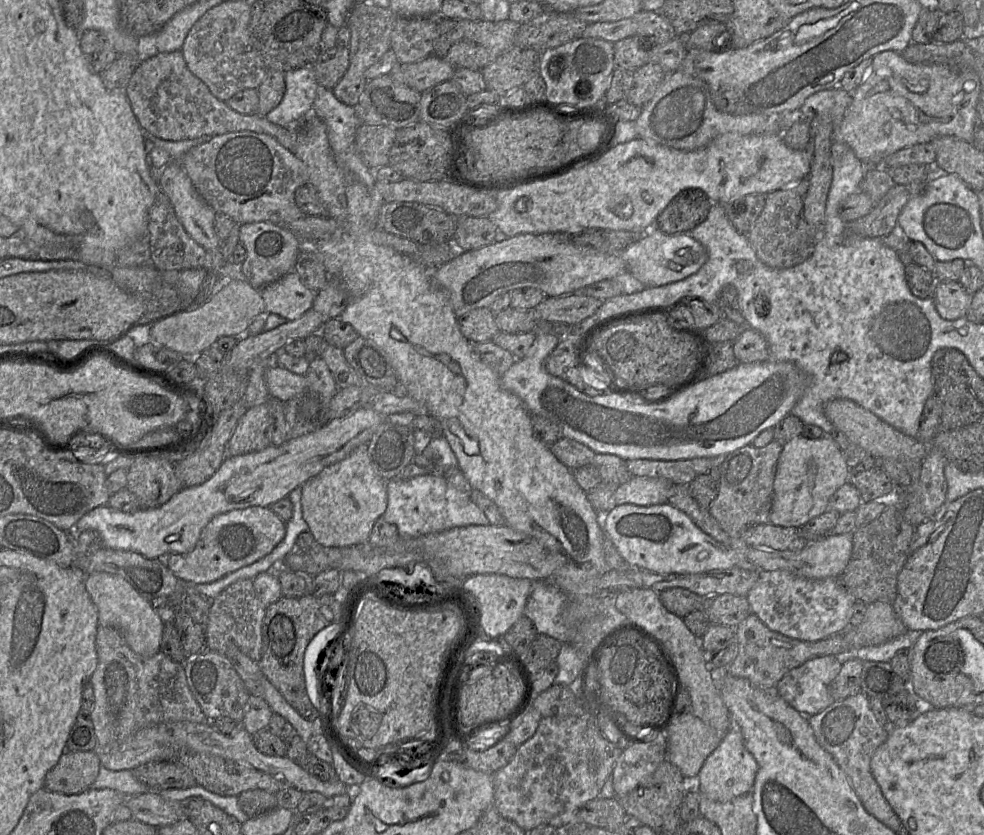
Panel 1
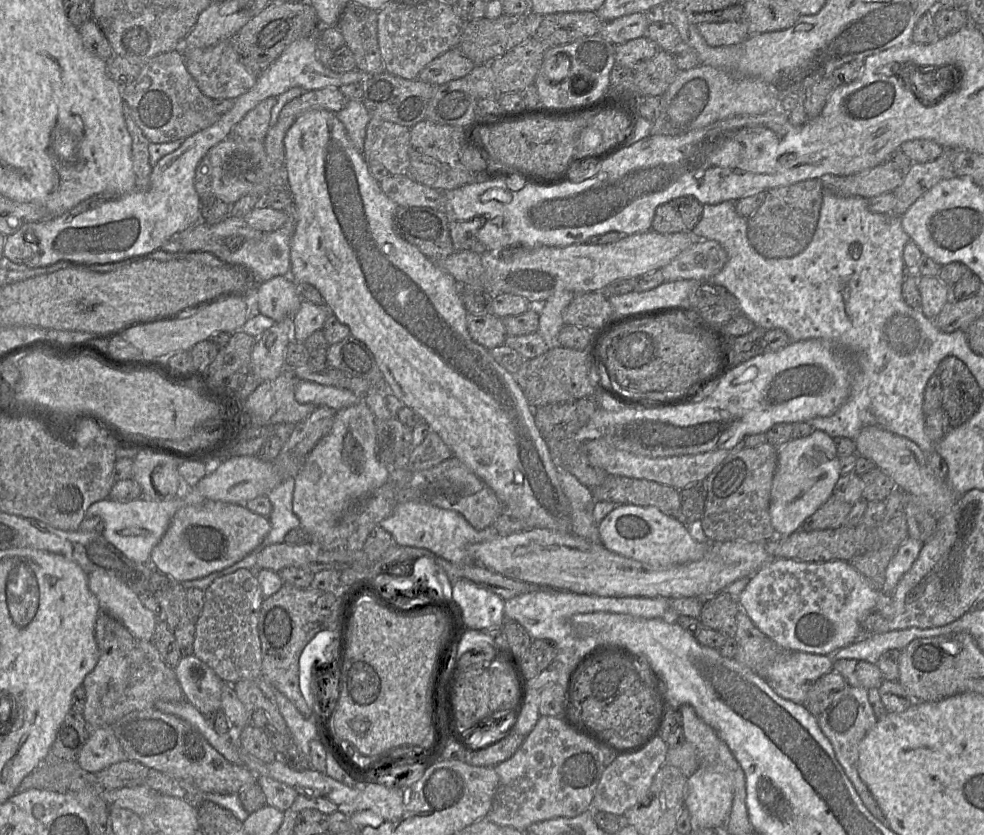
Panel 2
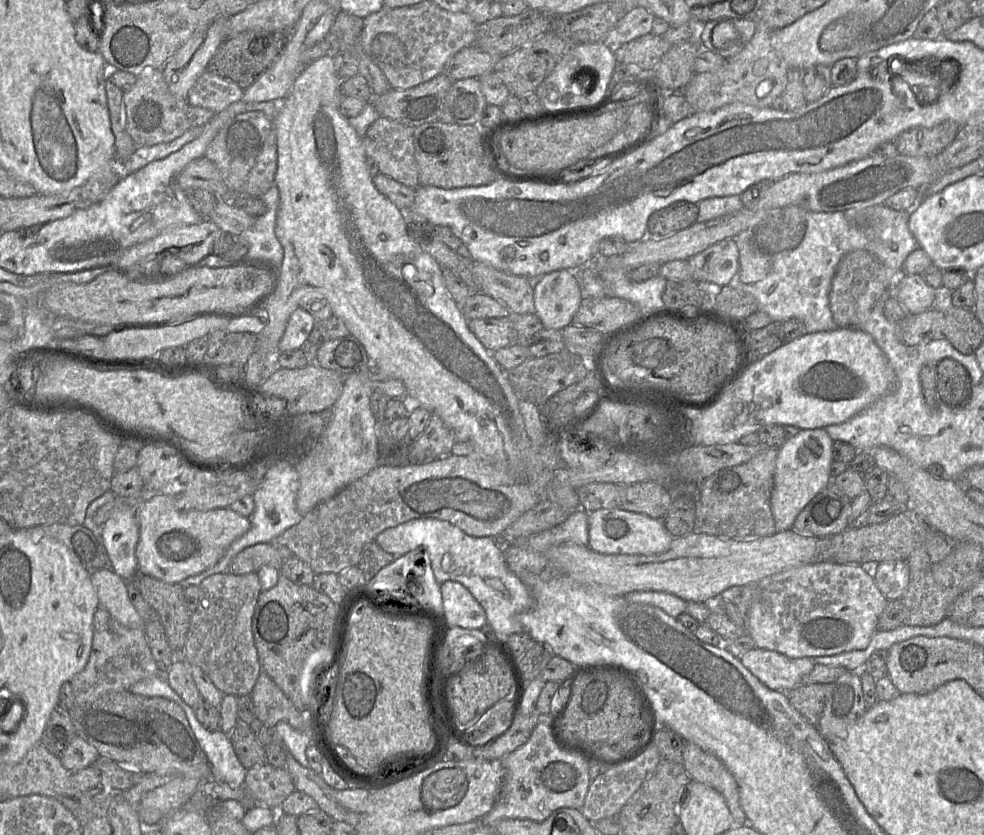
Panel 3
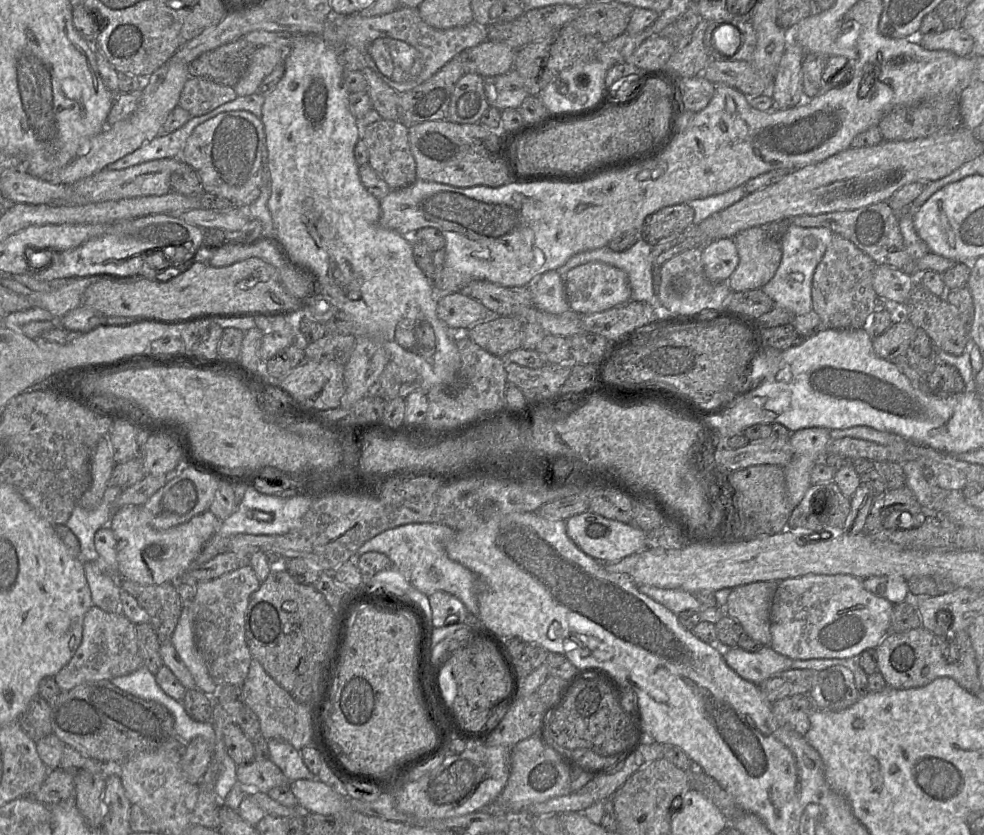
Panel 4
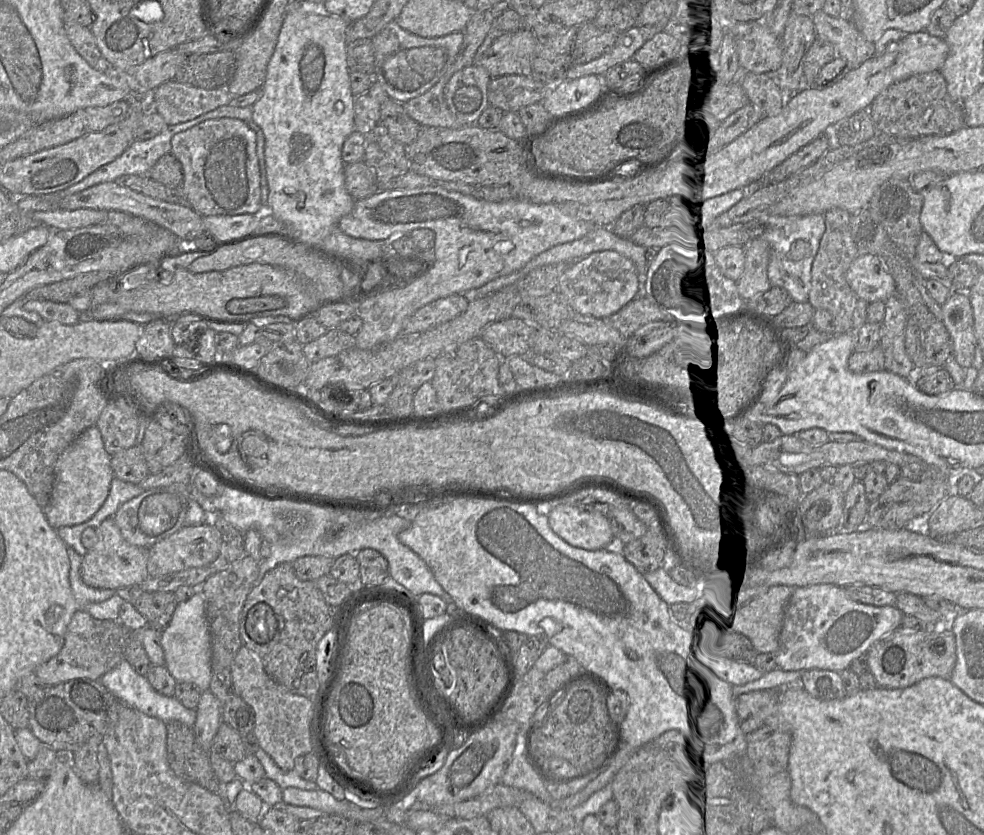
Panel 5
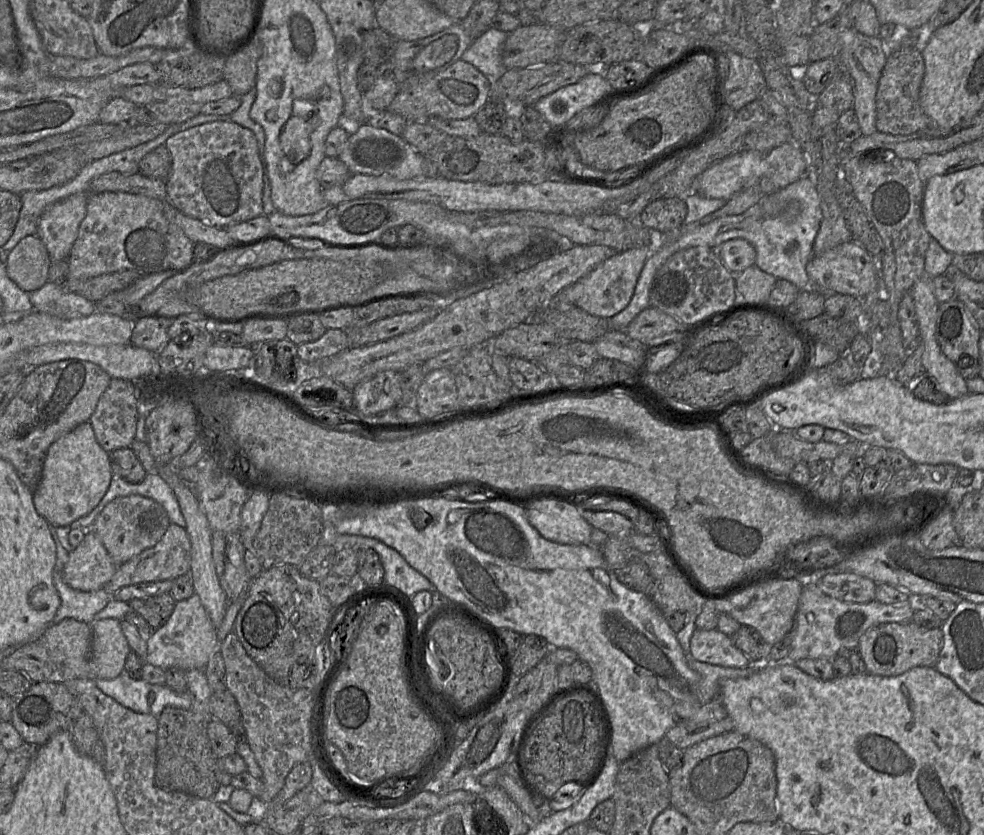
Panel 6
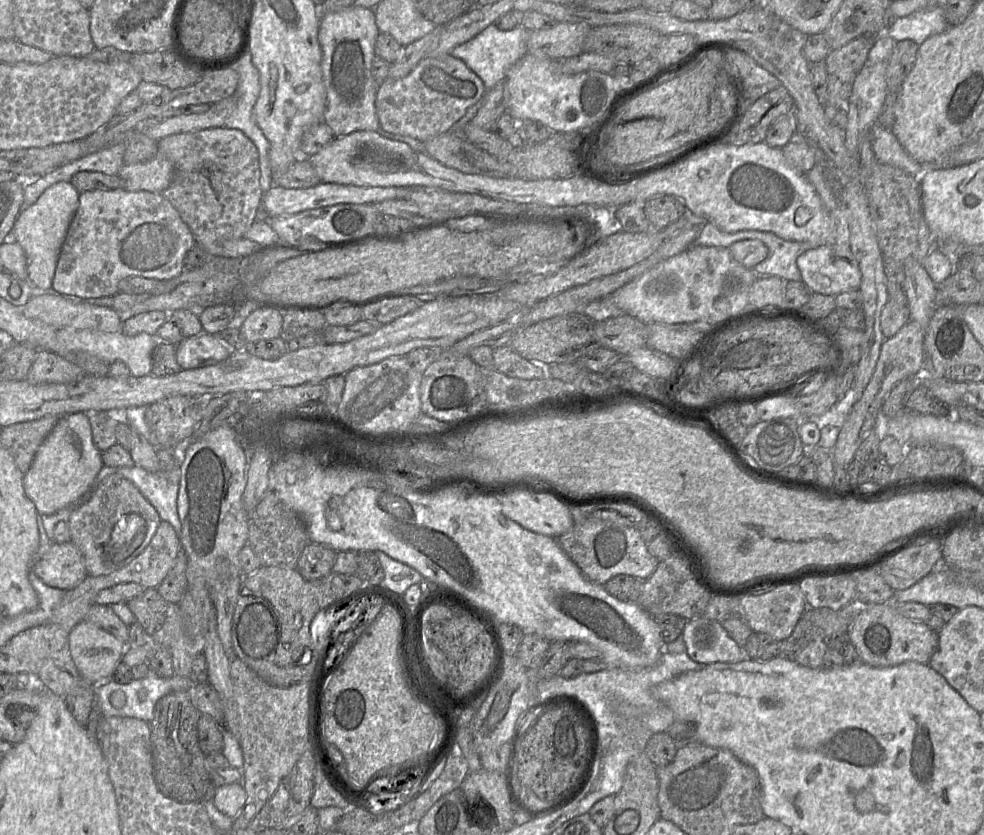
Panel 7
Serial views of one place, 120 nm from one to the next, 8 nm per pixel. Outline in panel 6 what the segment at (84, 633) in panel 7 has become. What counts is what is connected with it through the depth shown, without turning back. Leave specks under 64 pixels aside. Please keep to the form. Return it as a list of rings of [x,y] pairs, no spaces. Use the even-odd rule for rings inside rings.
[[[100,619],[90,623],[92,628],[91,663],[95,678],[113,679],[123,670],[131,649],[122,632],[120,620]]]

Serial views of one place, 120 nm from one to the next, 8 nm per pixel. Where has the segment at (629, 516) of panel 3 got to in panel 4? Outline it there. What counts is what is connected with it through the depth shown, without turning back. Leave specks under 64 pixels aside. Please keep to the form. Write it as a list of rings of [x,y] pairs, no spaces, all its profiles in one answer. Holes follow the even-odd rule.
[[[585,512],[574,515],[565,522],[568,537],[586,555],[601,563],[618,561],[646,548],[646,533],[644,531],[599,514]]]

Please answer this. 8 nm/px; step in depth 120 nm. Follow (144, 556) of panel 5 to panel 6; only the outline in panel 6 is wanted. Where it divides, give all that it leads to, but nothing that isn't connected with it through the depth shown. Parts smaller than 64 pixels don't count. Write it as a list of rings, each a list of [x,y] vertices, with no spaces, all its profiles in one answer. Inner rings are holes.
[[[88,530],[83,541],[69,551],[62,577],[75,590],[96,591],[111,580],[118,567],[97,533]]]

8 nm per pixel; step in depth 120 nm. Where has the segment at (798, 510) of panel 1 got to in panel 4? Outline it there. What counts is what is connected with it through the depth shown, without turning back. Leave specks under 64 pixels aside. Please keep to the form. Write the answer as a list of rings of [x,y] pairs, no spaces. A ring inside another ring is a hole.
[[[823,427],[804,428],[790,435],[793,456],[783,469],[789,503],[793,508],[801,502],[811,486],[811,471],[825,456],[825,449],[830,441],[829,430]]]

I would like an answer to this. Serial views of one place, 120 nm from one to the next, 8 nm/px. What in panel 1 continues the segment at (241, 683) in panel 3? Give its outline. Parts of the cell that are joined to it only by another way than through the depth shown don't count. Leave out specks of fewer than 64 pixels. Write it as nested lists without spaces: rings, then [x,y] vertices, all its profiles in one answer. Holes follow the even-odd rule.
[[[252,579],[234,582],[209,601],[208,618],[204,625],[206,649],[226,656],[229,646],[235,644],[258,663],[262,657],[262,624],[267,606],[258,599]]]

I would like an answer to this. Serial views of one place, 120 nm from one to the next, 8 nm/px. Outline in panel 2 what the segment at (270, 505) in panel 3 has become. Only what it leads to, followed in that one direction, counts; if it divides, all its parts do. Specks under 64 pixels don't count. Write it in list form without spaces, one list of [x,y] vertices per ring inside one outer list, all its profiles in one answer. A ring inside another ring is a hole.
[[[289,477],[277,485],[267,495],[272,505],[272,511],[268,517],[271,530],[258,547],[235,564],[221,571],[213,572],[206,577],[182,582],[182,586],[186,590],[198,588],[205,591],[209,585],[219,577],[234,573],[239,569],[255,570],[257,557],[265,547],[283,543],[289,531],[301,527],[300,520],[293,512],[292,502],[294,489],[295,477]]]

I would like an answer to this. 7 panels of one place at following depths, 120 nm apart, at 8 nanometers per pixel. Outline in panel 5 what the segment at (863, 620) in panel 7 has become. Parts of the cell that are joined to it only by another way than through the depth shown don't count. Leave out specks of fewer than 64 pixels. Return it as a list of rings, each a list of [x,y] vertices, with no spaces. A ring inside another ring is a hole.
[[[949,625],[940,632],[907,632],[898,628],[876,641],[867,656],[868,669],[882,688],[906,688],[929,677],[950,679],[957,660],[955,634]]]

